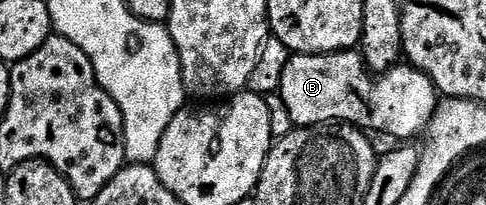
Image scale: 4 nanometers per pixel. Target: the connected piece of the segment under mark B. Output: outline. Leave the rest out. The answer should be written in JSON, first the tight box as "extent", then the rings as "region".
{"extent":[277,50,437,142],"region":[[[348,50],[346,52],[324,52],[322,54],[295,54],[290,57],[285,66],[285,70],[281,74],[281,82],[279,83],[279,90],[277,93],[278,99],[283,99],[283,108],[287,111],[287,116],[292,120],[292,125],[301,128],[311,128],[314,124],[333,124],[336,122],[342,122],[344,124],[350,124],[352,126],[358,126],[360,129],[368,130],[372,128],[375,132],[380,132],[383,136],[392,136],[395,142],[407,142],[410,136],[415,136],[426,129],[428,121],[431,120],[432,113],[435,112],[435,105],[437,103],[437,93],[435,85],[431,83],[431,80],[423,72],[417,71],[416,68],[410,66],[396,66],[379,75],[372,75],[368,72],[367,67],[363,64],[362,55],[358,51]]]}

